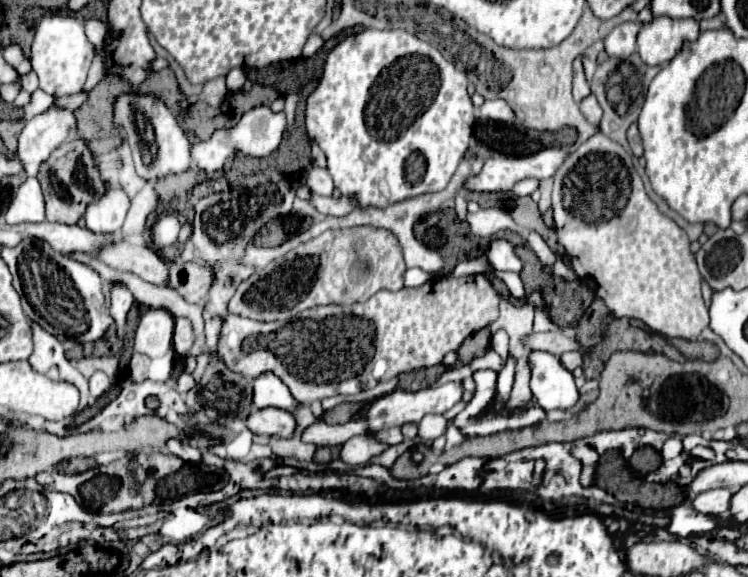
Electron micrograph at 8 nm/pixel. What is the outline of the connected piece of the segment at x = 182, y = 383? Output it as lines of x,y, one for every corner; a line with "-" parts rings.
183,372
183,374
175,380
175,388
177,388
181,394
187,394
193,386
195,386
195,380
193,380
193,376
187,374
187,372

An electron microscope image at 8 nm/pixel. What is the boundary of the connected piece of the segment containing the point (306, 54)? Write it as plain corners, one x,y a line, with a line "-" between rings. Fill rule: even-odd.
311,34
303,47
301,58
311,58
323,47
325,40
319,34
-
317,40
317,42
315,42

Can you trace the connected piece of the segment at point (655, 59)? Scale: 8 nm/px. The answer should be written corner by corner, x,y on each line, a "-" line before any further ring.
669,16
653,18
651,22
643,24
637,46
639,56
649,66
665,66
687,42
697,40
699,36
699,22
681,18
673,20

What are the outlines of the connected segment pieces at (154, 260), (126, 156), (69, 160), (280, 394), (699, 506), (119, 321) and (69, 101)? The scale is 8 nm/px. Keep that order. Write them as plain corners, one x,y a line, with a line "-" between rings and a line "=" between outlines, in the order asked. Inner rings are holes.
119,240
113,246
103,248
97,254
107,266
123,272
133,272
139,278
157,284
157,286
169,286
169,260
161,258
155,250
141,244
129,244
125,240
=
119,94
113,108
113,124
121,130
122,143
117,148
121,158
120,170
135,170
143,178
159,178
169,172
185,172
191,164
191,146
181,130
177,116
169,106
151,94
-
131,152
133,152
133,157
-
135,160
135,167
133,164
=
71,136
53,152
53,156
49,156
49,160
45,160
45,164
41,164
37,180
43,190
49,222
77,224
77,220
85,214
87,204
95,202
103,194
103,180
99,178
99,172
93,166
91,152
85,148
85,142
77,136
=
265,372
253,380
253,406
255,408
283,408
293,410
297,402
291,398
289,388
271,372
=
719,488
719,490
701,492
699,496
691,500
691,506
693,510
707,514
707,516
723,516
729,508
729,500
731,500
731,490
=
109,284
109,288
111,288
110,314
115,318
115,324
121,332
123,326
125,326
127,312
129,312
129,308
131,308
135,299
133,294
125,288
125,284
=
81,90
77,94
59,96
59,98
55,98
55,102
57,102
57,108
69,108
71,112
77,112
83,106
83,102
87,100
87,96
89,96
89,90

